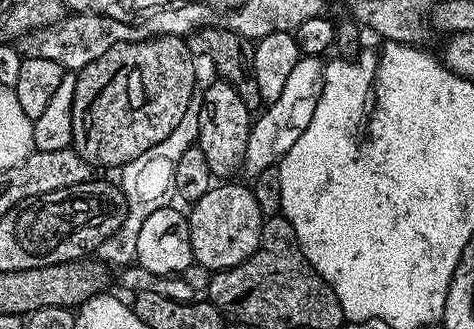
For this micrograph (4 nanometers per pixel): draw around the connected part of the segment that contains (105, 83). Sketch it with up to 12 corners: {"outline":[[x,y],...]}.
{"outline":[[158,42],[77,71],[72,146],[121,168],[180,126]]}

